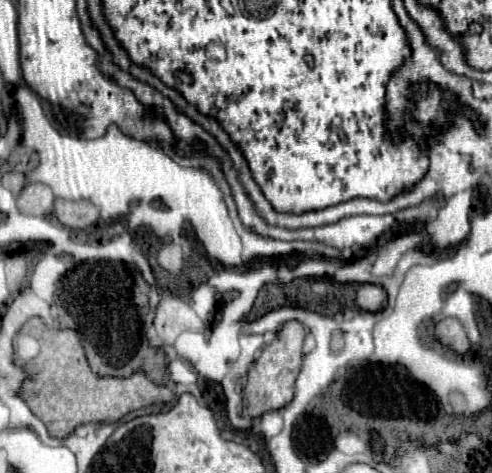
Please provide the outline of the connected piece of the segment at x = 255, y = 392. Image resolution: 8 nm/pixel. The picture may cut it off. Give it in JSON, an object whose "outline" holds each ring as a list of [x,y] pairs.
{"outline":[[[287,321],[275,335],[275,341],[271,341],[259,355],[259,359],[253,363],[247,385],[245,385],[245,397],[247,397],[247,413],[251,417],[259,417],[261,413],[269,409],[281,409],[285,407],[293,395],[295,395],[295,381],[301,371],[303,361],[303,341],[305,341],[305,327],[299,321]]]}

